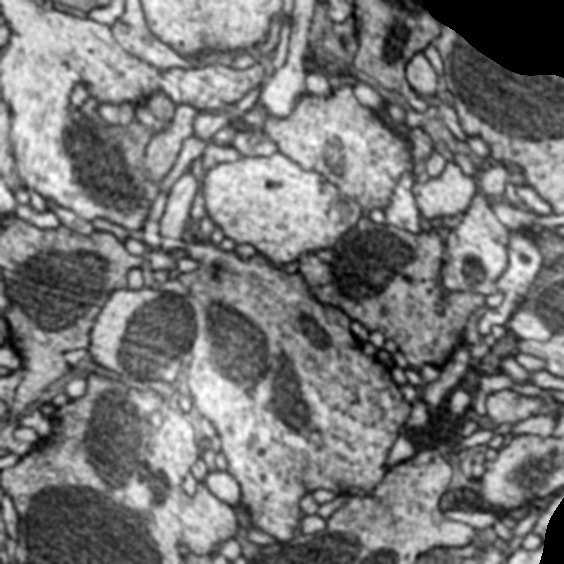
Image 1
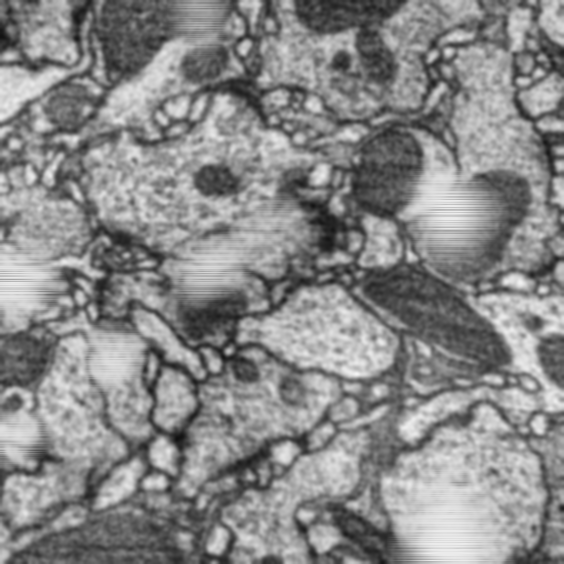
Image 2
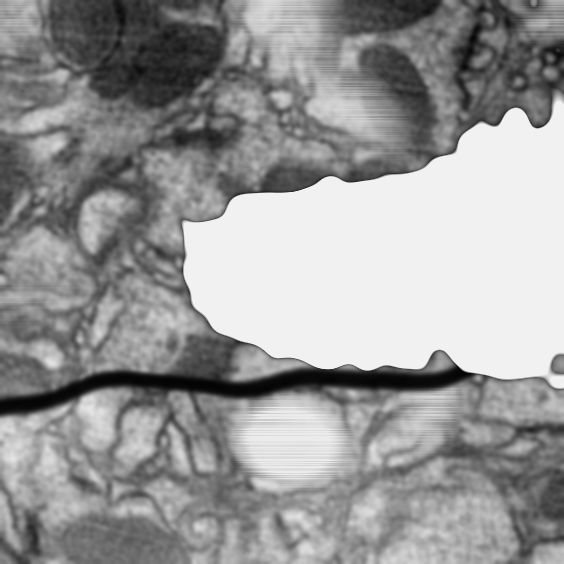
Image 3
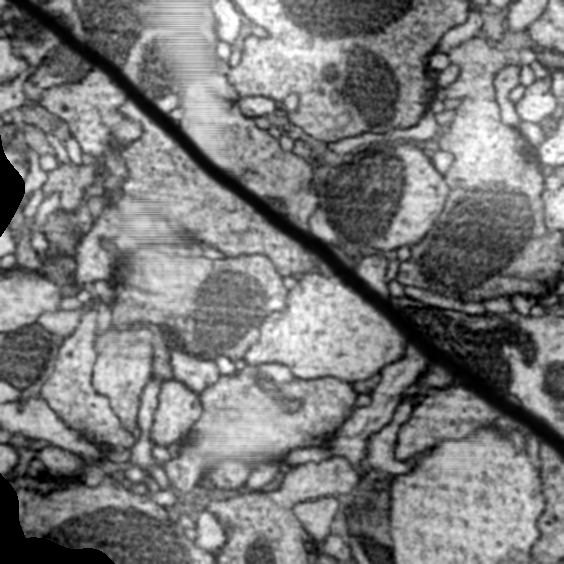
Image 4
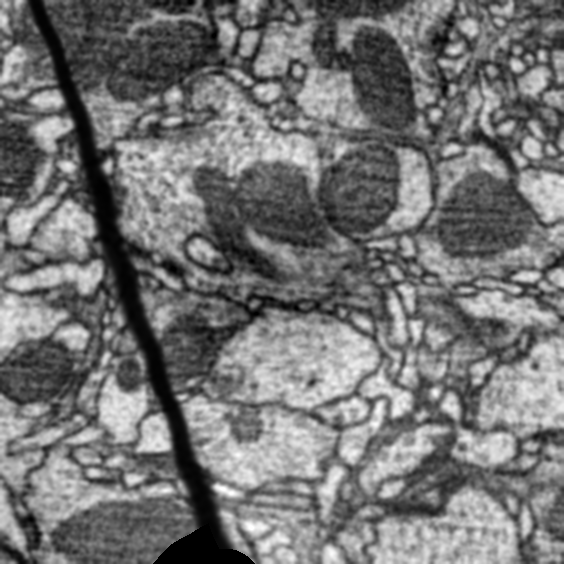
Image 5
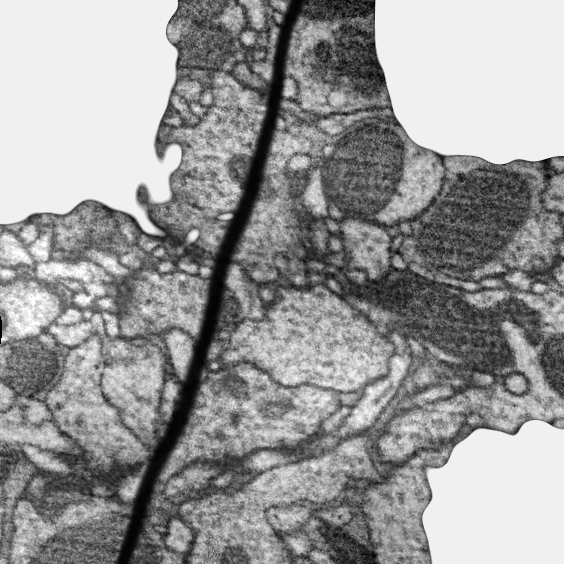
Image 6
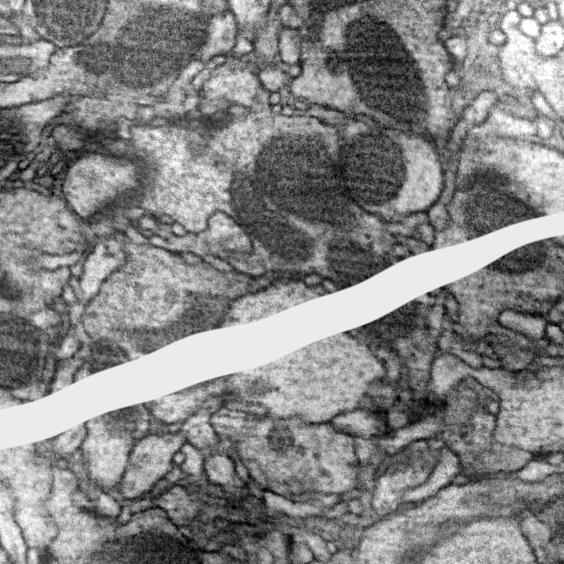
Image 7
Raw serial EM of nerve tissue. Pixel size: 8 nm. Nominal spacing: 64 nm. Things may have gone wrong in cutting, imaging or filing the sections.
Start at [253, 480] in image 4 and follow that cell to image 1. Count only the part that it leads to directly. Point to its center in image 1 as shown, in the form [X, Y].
[370, 97]

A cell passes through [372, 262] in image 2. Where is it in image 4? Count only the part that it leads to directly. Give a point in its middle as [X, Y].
[372, 270]

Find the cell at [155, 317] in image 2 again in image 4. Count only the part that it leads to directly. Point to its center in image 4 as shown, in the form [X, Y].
[198, 374]

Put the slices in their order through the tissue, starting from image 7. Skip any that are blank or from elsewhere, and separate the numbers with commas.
7, 3, 5, 1, 4, 6, 2

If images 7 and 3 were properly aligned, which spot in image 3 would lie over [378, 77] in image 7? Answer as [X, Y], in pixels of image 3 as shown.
[393, 108]

